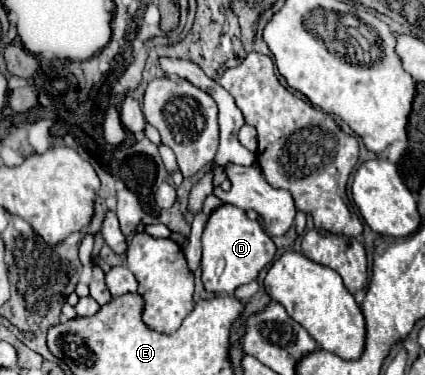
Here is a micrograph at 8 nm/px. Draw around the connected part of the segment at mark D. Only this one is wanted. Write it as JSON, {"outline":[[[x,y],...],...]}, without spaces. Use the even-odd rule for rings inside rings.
{"outline":[[[221,204],[209,214],[201,242],[203,242],[203,260],[201,260],[203,284],[205,290],[213,294],[233,294],[239,286],[249,284],[275,258],[277,252],[277,246],[263,232],[261,224],[257,220],[249,220],[245,216],[245,210],[233,204]]]}

